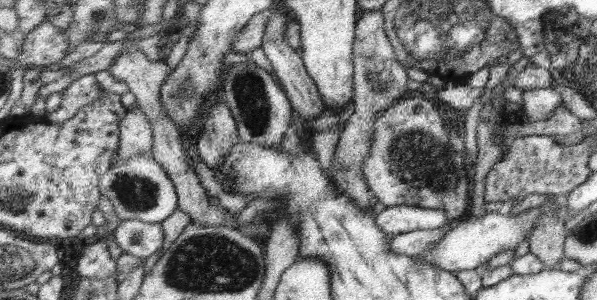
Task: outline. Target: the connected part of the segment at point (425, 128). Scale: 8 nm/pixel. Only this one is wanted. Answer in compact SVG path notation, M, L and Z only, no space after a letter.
M430 96L403 99L395 105L380 111L374 121L374 136L370 155L362 163L361 169L368 188L374 197L385 206L410 205L423 209L442 209L447 216L447 224L459 221L469 209L469 179L465 171L465 159L449 145L449 135L445 131L439 111L433 107Z

